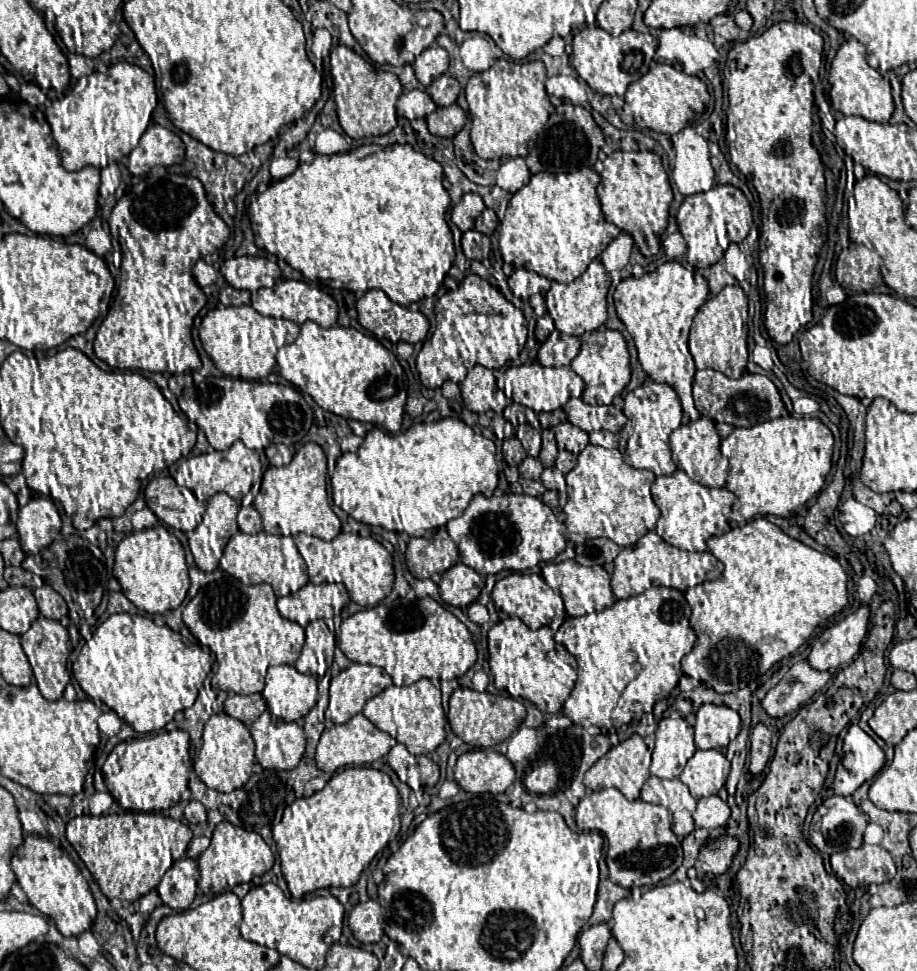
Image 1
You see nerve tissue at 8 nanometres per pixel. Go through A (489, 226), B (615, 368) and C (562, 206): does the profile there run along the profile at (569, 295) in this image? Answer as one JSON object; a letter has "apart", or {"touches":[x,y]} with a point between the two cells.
{"A":"apart","B":{"touches":[592,330]},"C":{"touches":[578,276]}}

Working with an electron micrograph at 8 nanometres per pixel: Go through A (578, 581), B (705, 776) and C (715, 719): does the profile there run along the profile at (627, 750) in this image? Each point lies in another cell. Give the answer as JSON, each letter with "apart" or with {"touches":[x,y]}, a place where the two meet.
{"A":"apart","B":"apart","C":"apart"}

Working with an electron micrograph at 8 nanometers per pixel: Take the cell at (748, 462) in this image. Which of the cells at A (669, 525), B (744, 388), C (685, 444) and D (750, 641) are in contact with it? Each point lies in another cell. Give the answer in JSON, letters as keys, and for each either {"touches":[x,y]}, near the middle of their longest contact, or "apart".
{"A":{"touches":[733,503]},"B":{"touches":[760,423]},"C":{"touches":[726,459]},"D":{"touches":[751,519]}}

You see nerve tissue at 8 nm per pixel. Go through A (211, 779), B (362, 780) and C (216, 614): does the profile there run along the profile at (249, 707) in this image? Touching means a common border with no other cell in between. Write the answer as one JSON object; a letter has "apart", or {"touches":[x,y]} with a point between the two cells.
{"A":{"touches":[236,719]},"B":"apart","C":{"touches":[244,694]}}

